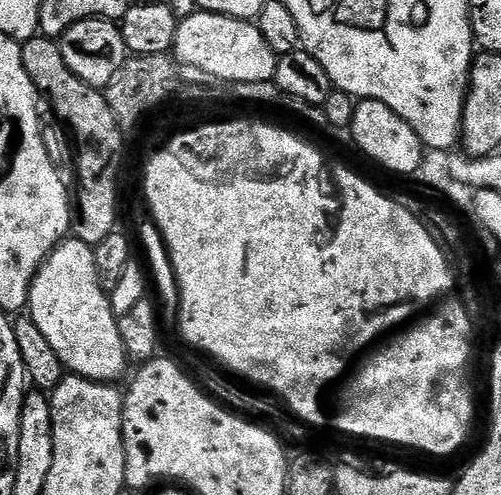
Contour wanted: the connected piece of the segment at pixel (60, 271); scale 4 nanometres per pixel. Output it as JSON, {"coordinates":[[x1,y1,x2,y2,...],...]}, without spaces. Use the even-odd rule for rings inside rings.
{"coordinates":[[74,236,60,242,35,274,27,306,30,318,41,328,41,336,49,340,49,348,57,352,61,364,72,375,111,384,128,368,117,316,109,295,97,280,95,252,89,244]]}

